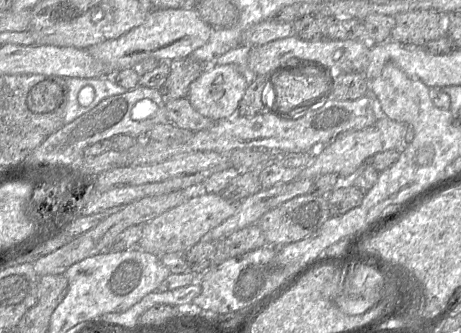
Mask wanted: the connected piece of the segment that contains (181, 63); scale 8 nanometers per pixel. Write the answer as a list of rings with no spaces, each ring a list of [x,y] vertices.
[[[187,56],[170,61],[170,74],[165,82],[157,88],[165,99],[174,100],[187,97],[190,84],[206,69],[206,64]]]

